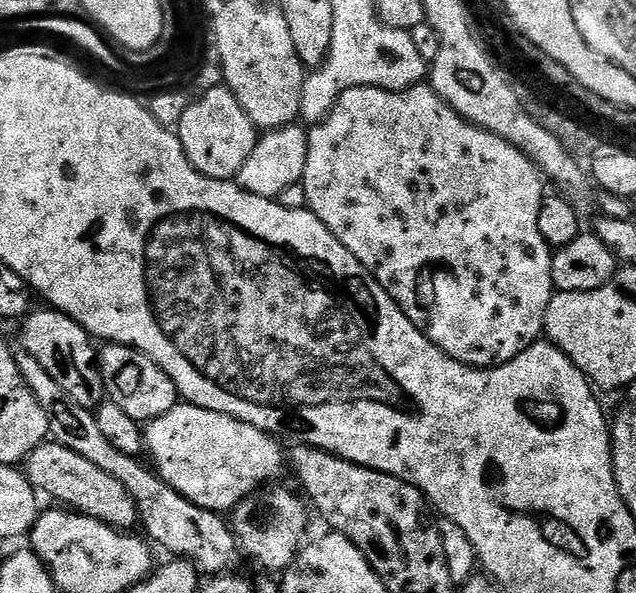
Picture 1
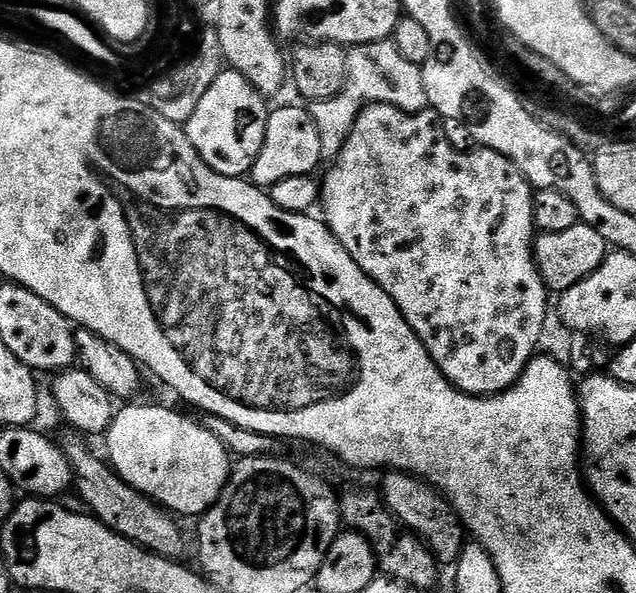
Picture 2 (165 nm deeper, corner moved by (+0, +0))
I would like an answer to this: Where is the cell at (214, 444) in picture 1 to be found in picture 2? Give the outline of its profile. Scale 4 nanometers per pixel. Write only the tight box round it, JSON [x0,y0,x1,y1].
[106,402,230,518]

